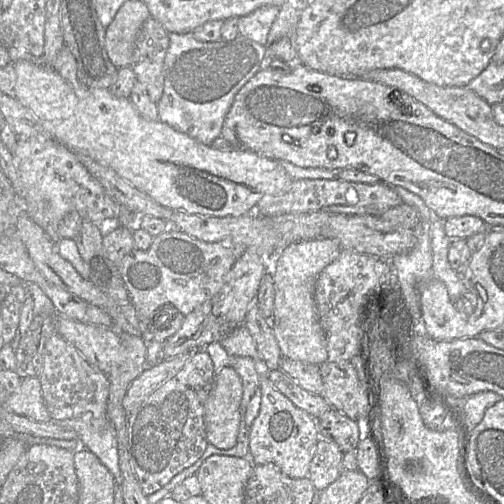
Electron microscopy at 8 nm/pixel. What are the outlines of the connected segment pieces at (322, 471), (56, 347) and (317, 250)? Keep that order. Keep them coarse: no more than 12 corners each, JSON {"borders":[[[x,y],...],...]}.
{"borders":[[[318,440],[308,473],[316,490],[338,478],[344,452]],[[55,332],[39,376],[53,420],[106,416],[109,379]],[[337,239],[280,249],[270,320],[282,357],[321,365],[315,285]]]}

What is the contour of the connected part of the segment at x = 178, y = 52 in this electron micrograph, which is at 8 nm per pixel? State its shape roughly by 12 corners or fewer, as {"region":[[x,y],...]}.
{"region":[[277,6],[233,40],[169,33],[159,120],[210,146],[263,67]]}

